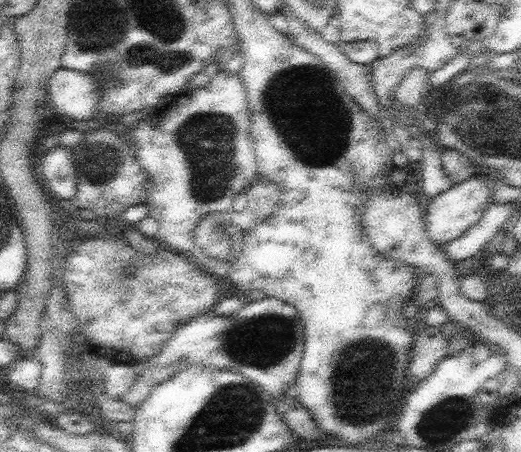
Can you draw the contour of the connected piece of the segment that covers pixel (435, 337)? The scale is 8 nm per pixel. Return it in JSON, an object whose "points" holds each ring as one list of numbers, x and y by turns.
{"points":[[428,326,422,332,417,330,410,357,410,376,416,378,416,382,418,383,428,378,436,370,436,367,448,358,450,354,449,350,450,342,444,333,442,333,442,326]]}

